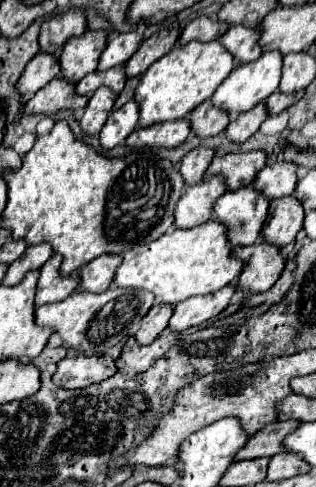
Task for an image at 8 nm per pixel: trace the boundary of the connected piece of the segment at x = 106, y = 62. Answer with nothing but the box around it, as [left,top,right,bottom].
[97,30,143,72]

